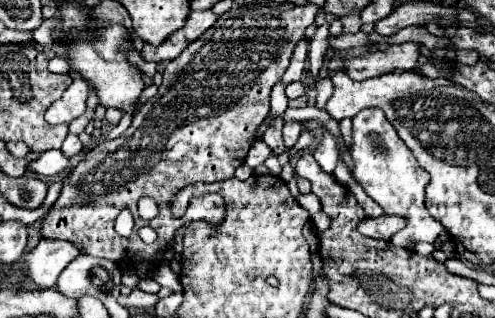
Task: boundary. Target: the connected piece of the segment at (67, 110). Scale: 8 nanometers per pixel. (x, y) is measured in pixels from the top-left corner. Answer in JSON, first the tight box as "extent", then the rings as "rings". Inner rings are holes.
{"extent":[46,78,92,124],"rings":[[[76,78],[62,94],[60,100],[56,100],[46,110],[46,122],[48,124],[68,124],[74,118],[82,116],[86,112],[86,100],[92,92],[92,86],[84,78]]]}

